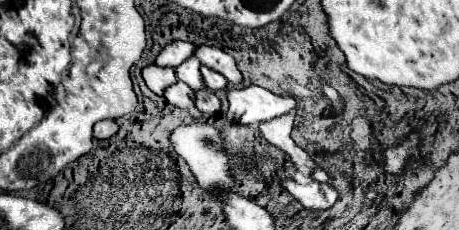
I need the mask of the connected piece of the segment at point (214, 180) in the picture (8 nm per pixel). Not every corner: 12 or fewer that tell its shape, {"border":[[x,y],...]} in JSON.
{"border":[[206,123],[172,133],[174,151],[200,187],[228,191],[228,157]]}

